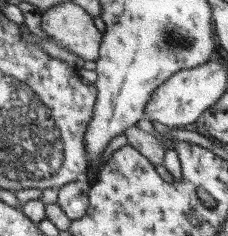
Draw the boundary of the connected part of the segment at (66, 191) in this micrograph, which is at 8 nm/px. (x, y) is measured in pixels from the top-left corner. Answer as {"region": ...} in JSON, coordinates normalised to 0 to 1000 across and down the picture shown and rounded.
{"region":[[[360,754],[254,801],[246,860],[303,928],[333,932],[382,903],[395,780],[377,754]]]}

